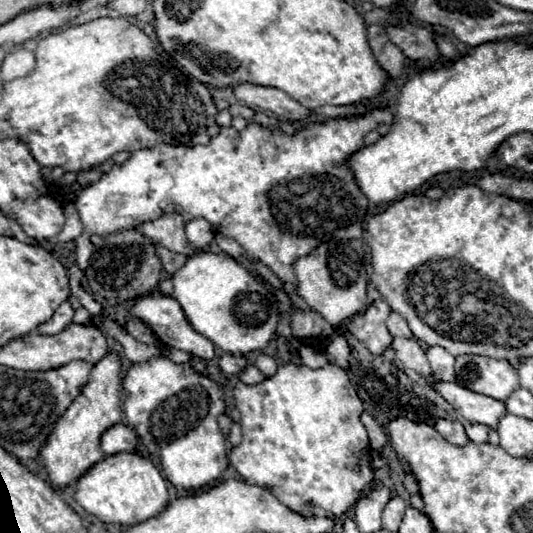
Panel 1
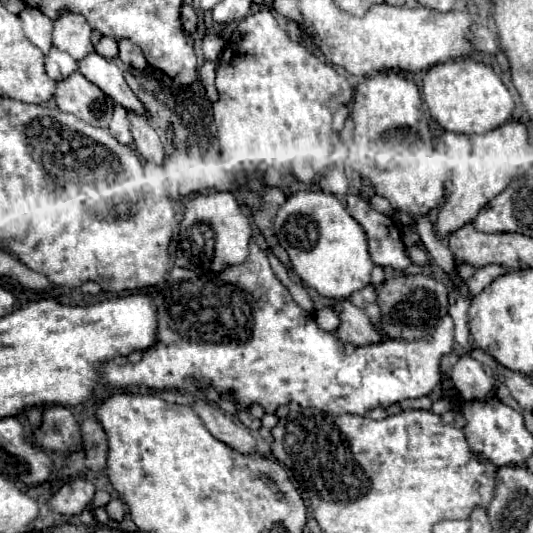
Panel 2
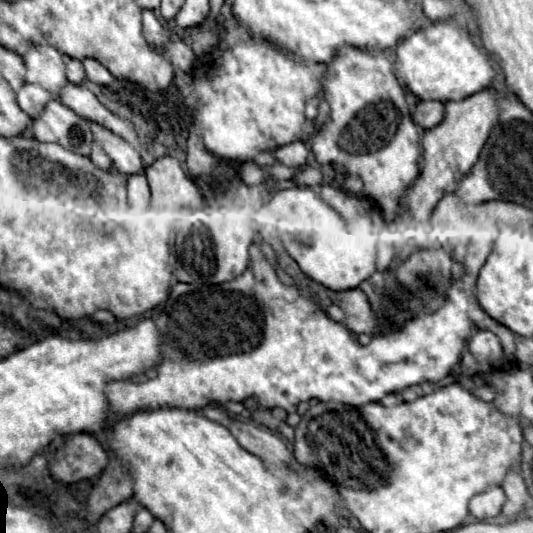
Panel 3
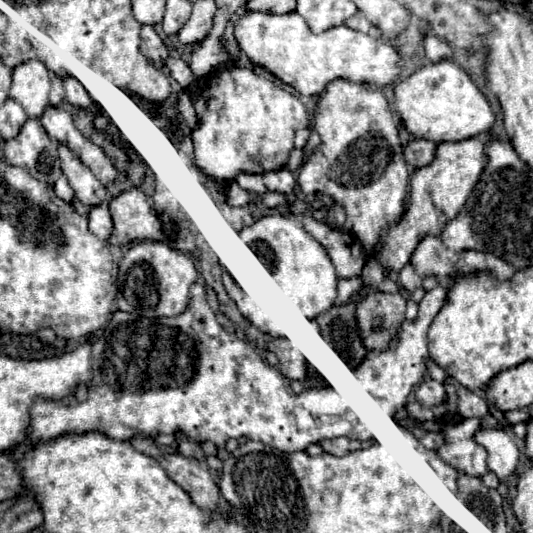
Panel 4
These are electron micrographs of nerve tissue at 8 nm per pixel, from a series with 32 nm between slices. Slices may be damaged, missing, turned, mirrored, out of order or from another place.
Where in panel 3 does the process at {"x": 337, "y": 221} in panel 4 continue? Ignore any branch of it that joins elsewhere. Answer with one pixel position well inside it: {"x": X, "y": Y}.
{"x": 354, "y": 185}

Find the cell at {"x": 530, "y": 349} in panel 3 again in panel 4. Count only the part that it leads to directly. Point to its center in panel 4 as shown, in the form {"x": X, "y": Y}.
{"x": 470, "y": 406}

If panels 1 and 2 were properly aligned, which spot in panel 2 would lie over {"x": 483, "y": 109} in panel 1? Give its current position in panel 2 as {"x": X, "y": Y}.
{"x": 19, "y": 352}

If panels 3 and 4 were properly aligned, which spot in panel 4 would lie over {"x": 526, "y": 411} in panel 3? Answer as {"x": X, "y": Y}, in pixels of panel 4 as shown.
{"x": 464, "y": 463}

